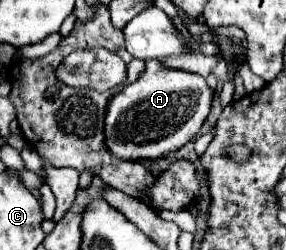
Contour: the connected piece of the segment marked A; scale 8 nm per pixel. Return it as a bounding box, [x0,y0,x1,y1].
[105,61,213,159]

